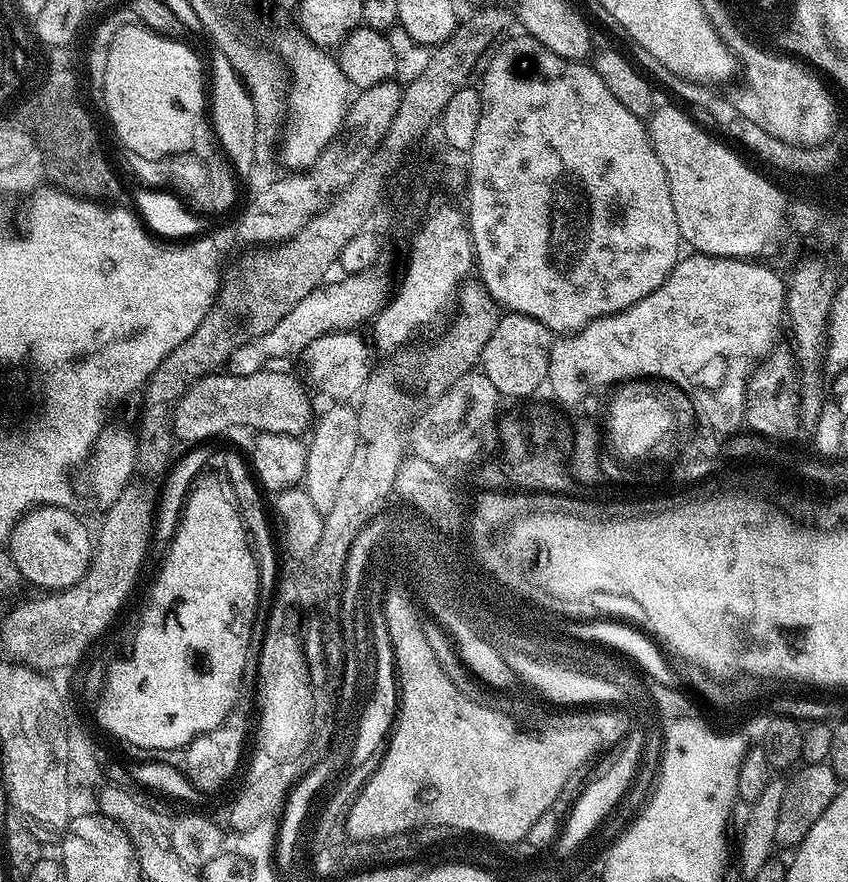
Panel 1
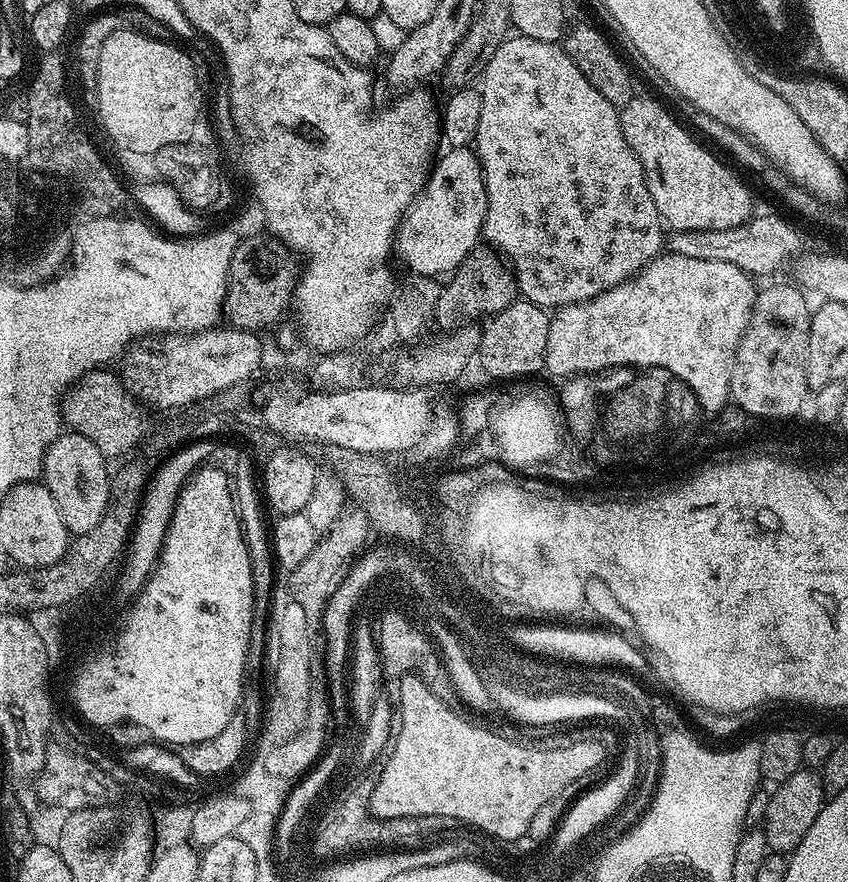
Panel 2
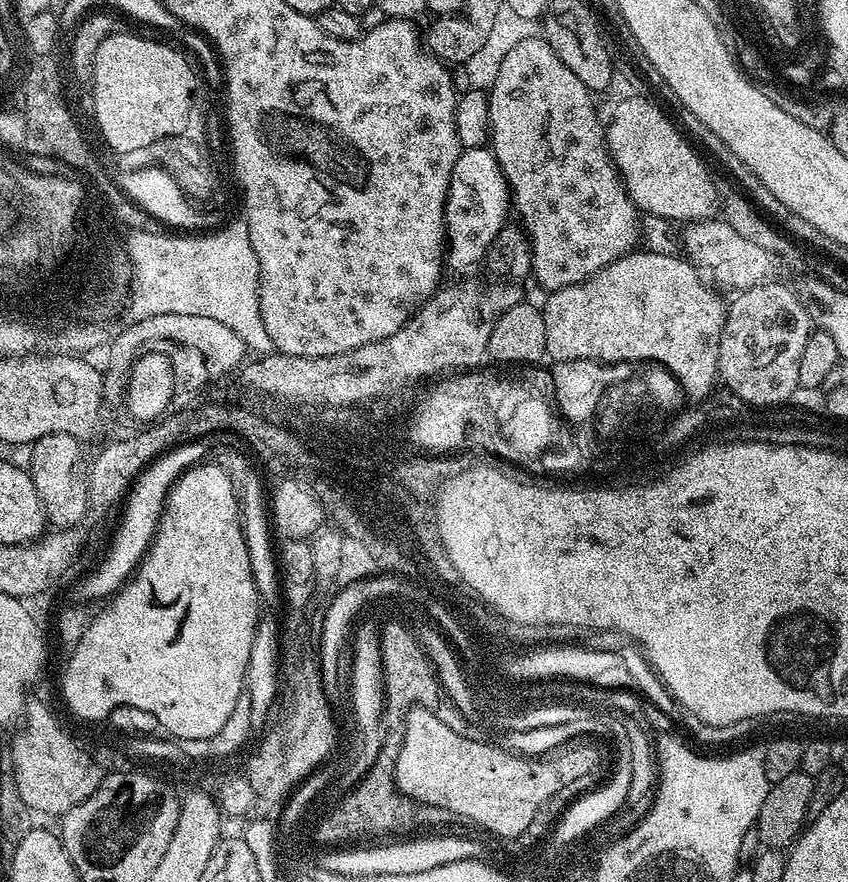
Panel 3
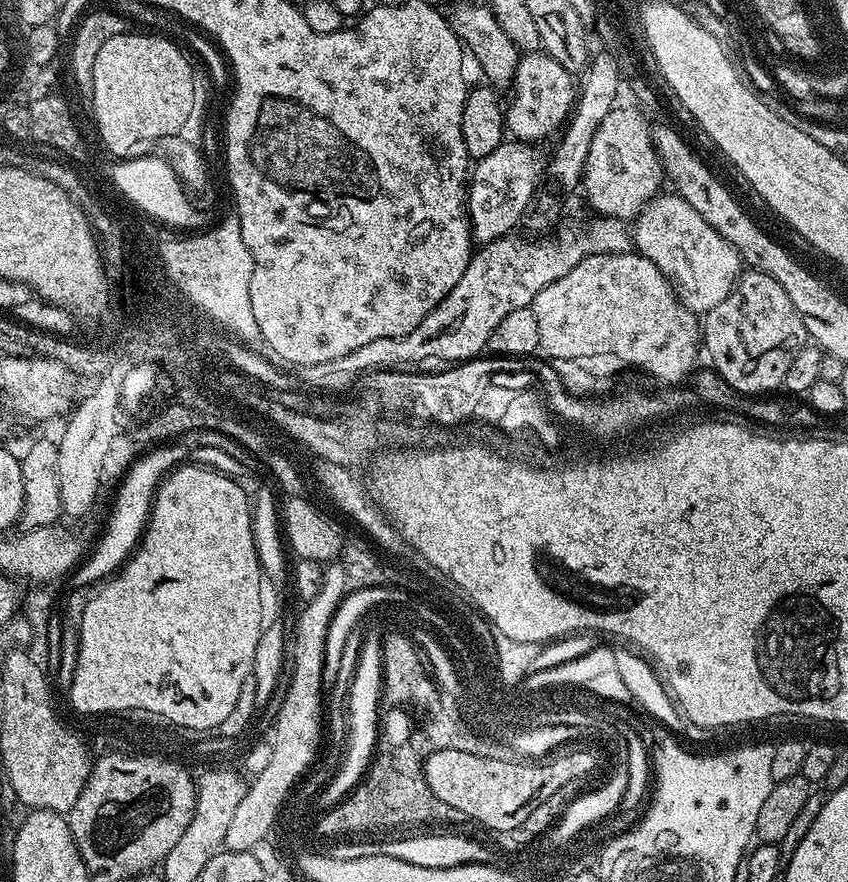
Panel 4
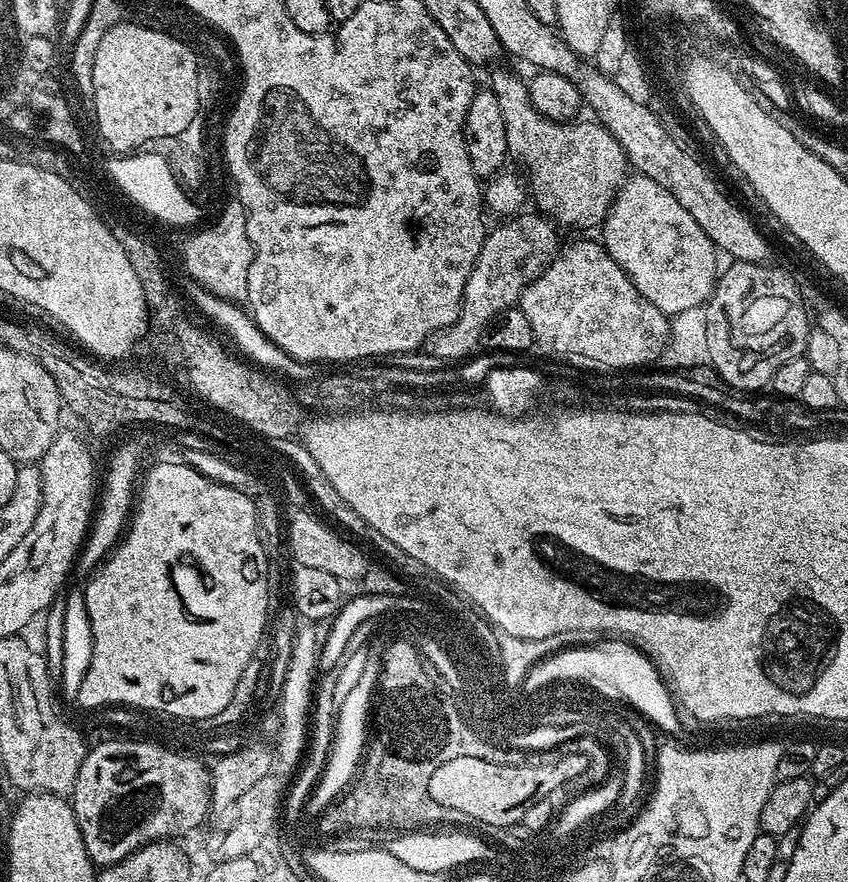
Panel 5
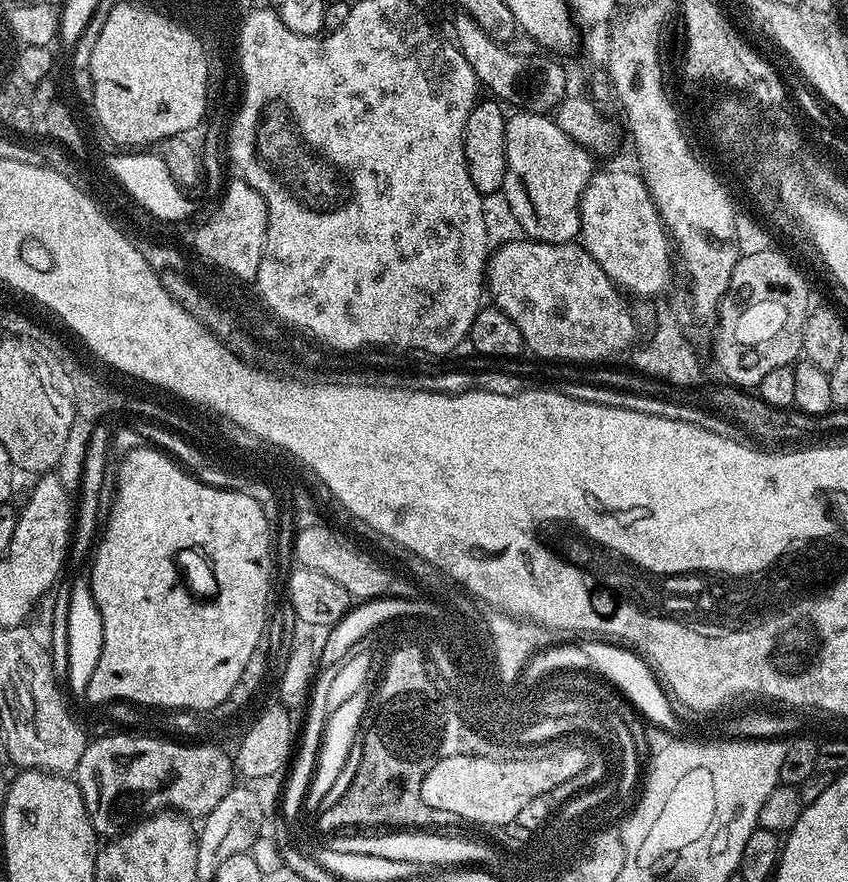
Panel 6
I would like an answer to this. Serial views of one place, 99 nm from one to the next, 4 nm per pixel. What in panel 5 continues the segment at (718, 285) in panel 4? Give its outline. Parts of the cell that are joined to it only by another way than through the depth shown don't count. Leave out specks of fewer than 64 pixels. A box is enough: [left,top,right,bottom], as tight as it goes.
[600,173,718,316]

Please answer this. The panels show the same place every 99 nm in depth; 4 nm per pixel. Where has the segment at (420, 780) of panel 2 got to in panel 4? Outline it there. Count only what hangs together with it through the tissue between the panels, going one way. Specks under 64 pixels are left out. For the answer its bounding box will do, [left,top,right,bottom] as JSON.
[424,748,597,834]

